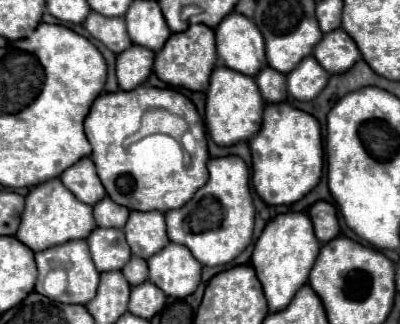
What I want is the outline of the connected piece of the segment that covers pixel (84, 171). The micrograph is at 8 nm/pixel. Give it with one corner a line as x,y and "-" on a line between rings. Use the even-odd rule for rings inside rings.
81,158
61,174
61,182
75,194
77,200
93,206
105,196
105,188
95,172
95,164
89,158

